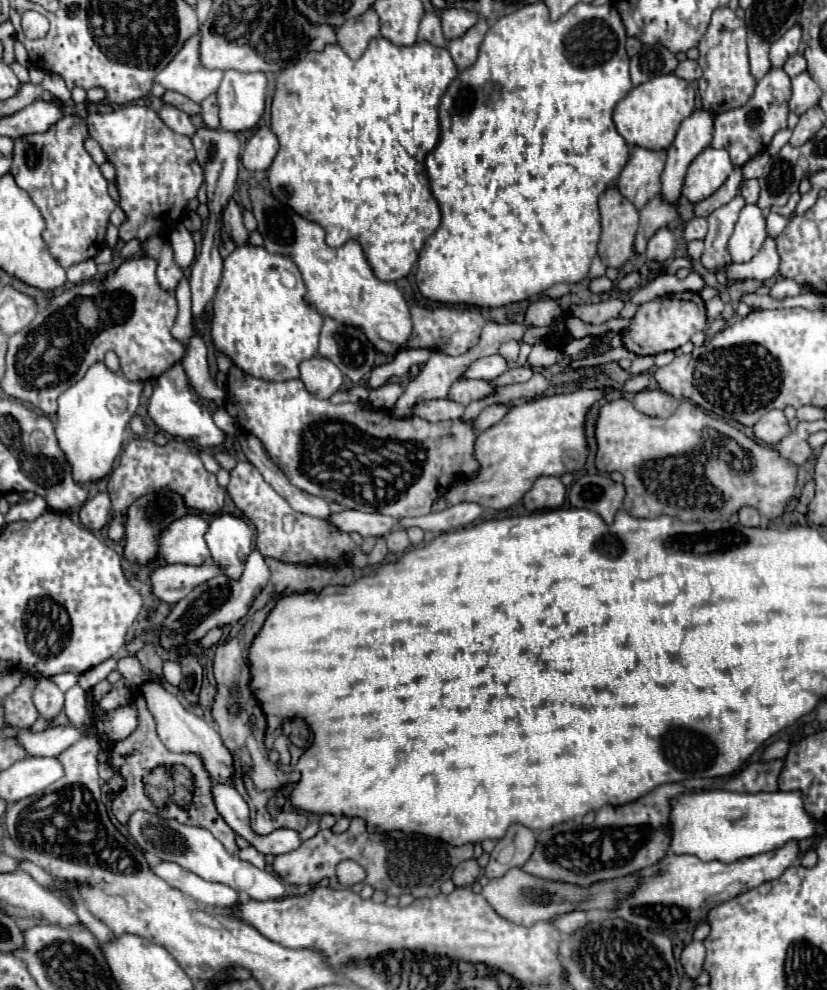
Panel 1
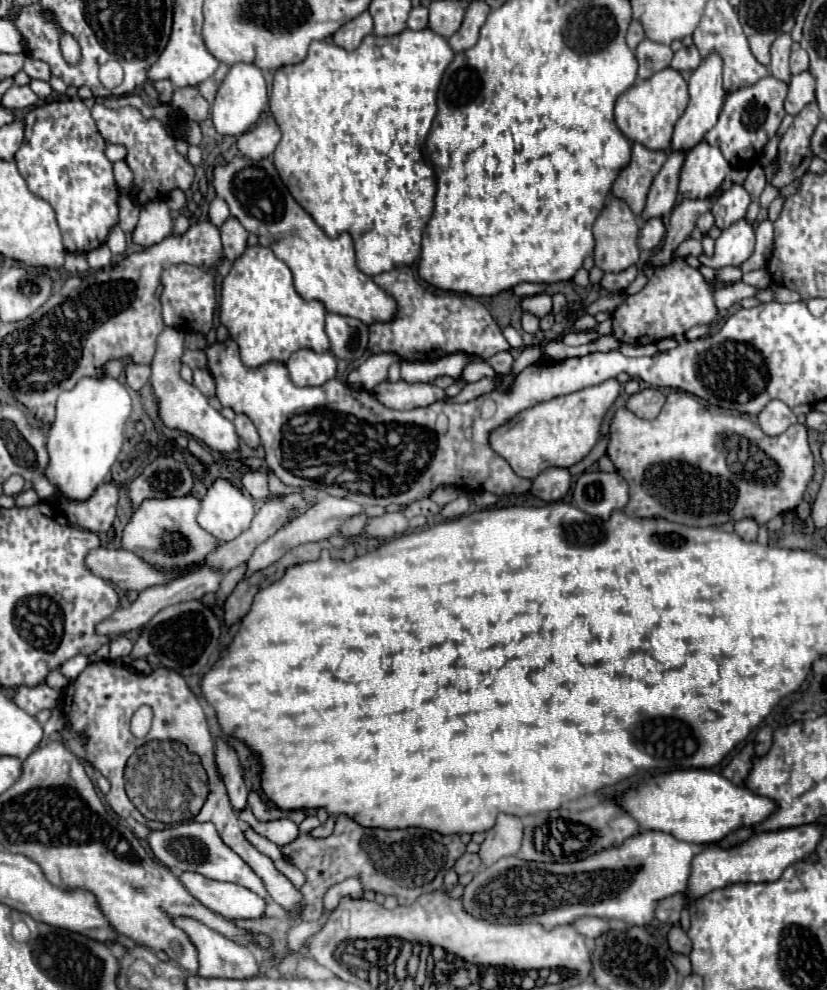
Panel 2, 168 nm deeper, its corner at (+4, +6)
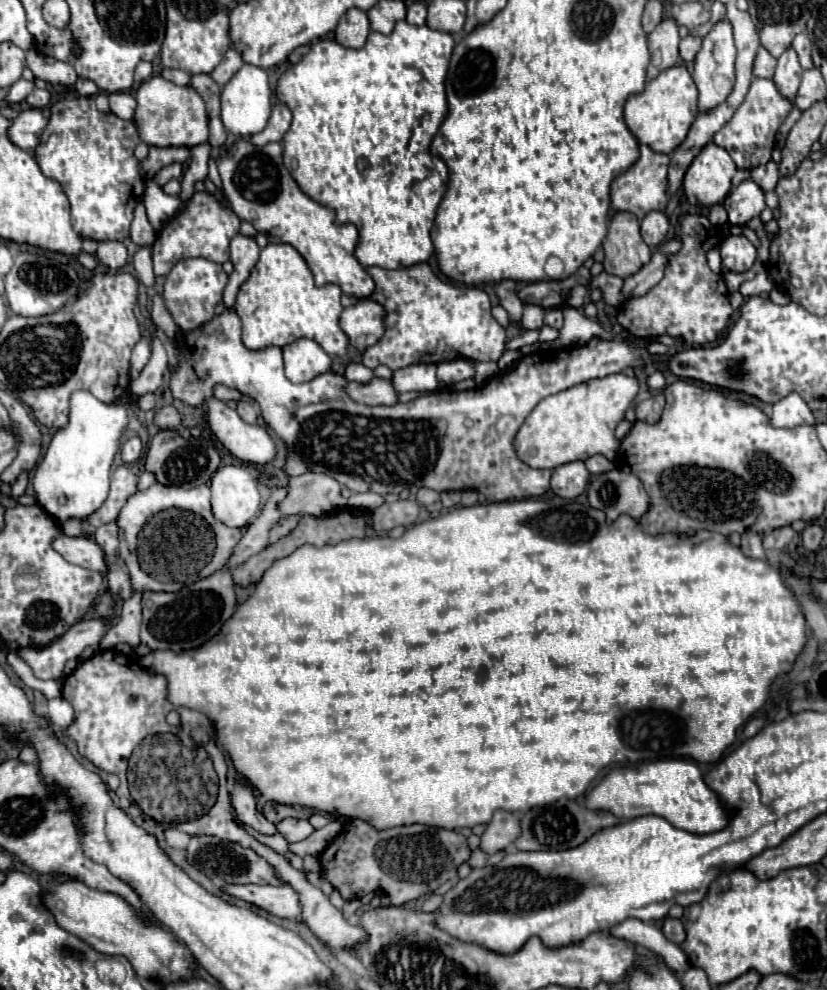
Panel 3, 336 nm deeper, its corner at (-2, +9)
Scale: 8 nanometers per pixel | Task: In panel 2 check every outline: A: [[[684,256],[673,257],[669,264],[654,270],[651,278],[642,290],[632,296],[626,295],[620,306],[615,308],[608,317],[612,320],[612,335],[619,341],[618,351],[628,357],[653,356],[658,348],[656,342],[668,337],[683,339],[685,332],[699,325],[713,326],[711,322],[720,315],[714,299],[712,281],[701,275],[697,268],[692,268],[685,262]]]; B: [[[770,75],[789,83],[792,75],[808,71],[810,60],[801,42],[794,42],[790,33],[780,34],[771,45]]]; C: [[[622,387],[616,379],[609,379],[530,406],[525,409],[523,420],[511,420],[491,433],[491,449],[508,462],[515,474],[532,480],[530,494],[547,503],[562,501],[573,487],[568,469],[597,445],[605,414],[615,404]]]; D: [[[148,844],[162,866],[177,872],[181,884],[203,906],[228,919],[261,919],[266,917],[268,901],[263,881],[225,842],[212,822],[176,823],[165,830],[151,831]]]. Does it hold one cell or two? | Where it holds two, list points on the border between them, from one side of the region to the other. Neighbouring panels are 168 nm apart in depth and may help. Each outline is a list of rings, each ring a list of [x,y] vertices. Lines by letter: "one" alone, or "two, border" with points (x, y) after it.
A: two, border (620, 343), (637, 344), (654, 343)
B: two, border (793, 40), (789, 51), (789, 68), (792, 74)
C: two, border (568, 468), (558, 466), (547, 467), (532, 480)
D: two, border (179, 873), (182, 871), (196, 871), (213, 880), (232, 881), (251, 889), (260, 896)

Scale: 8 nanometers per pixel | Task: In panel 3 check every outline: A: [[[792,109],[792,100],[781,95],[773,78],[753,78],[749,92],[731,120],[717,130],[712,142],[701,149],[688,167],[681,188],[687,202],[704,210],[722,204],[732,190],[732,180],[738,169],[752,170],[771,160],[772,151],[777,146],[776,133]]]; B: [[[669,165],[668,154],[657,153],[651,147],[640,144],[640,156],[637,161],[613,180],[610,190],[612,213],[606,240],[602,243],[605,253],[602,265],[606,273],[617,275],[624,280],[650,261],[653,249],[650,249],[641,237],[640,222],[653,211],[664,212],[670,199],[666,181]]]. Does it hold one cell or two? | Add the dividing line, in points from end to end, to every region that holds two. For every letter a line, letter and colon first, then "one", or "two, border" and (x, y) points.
A: two, border (712, 142), (722, 146), (738, 168)
B: two, border (612, 211), (614, 209), (630, 211), (639, 222)

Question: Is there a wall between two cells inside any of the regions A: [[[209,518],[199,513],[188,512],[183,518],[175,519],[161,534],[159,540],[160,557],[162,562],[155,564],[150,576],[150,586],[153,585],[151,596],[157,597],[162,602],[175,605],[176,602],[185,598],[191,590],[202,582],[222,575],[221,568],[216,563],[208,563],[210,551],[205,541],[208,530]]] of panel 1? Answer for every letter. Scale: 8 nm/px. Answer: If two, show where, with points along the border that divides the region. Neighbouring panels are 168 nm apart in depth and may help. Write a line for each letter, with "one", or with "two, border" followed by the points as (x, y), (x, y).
A: two, border (162, 562), (189, 565), (206, 563)

